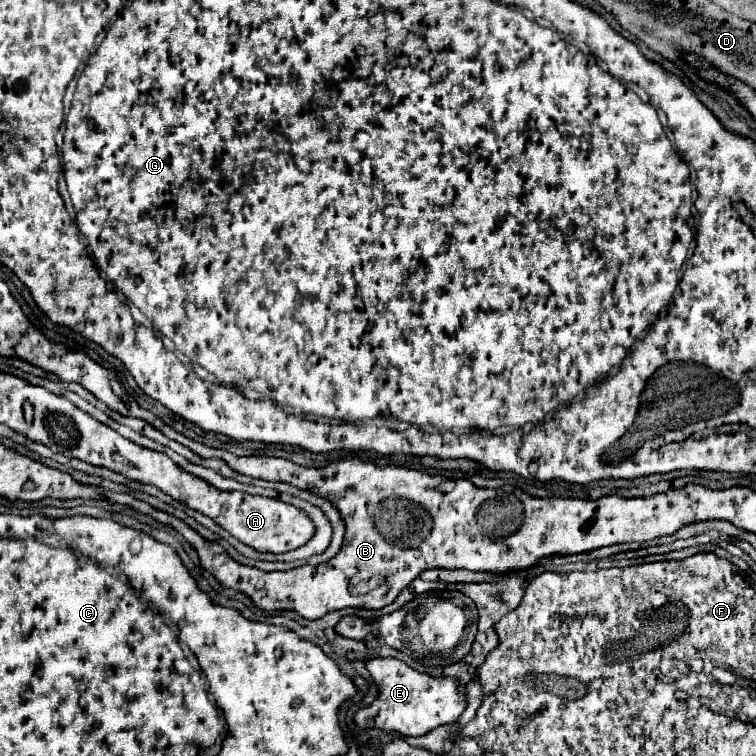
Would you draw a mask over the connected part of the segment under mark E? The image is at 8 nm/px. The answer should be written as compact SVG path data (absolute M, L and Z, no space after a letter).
M369 659L365 667L373 677L379 695L369 707L355 713L353 721L359 729L381 729L395 731L403 737L421 737L439 725L455 723L465 709L465 697L457 693L457 679L437 679L413 671L397 659Z

